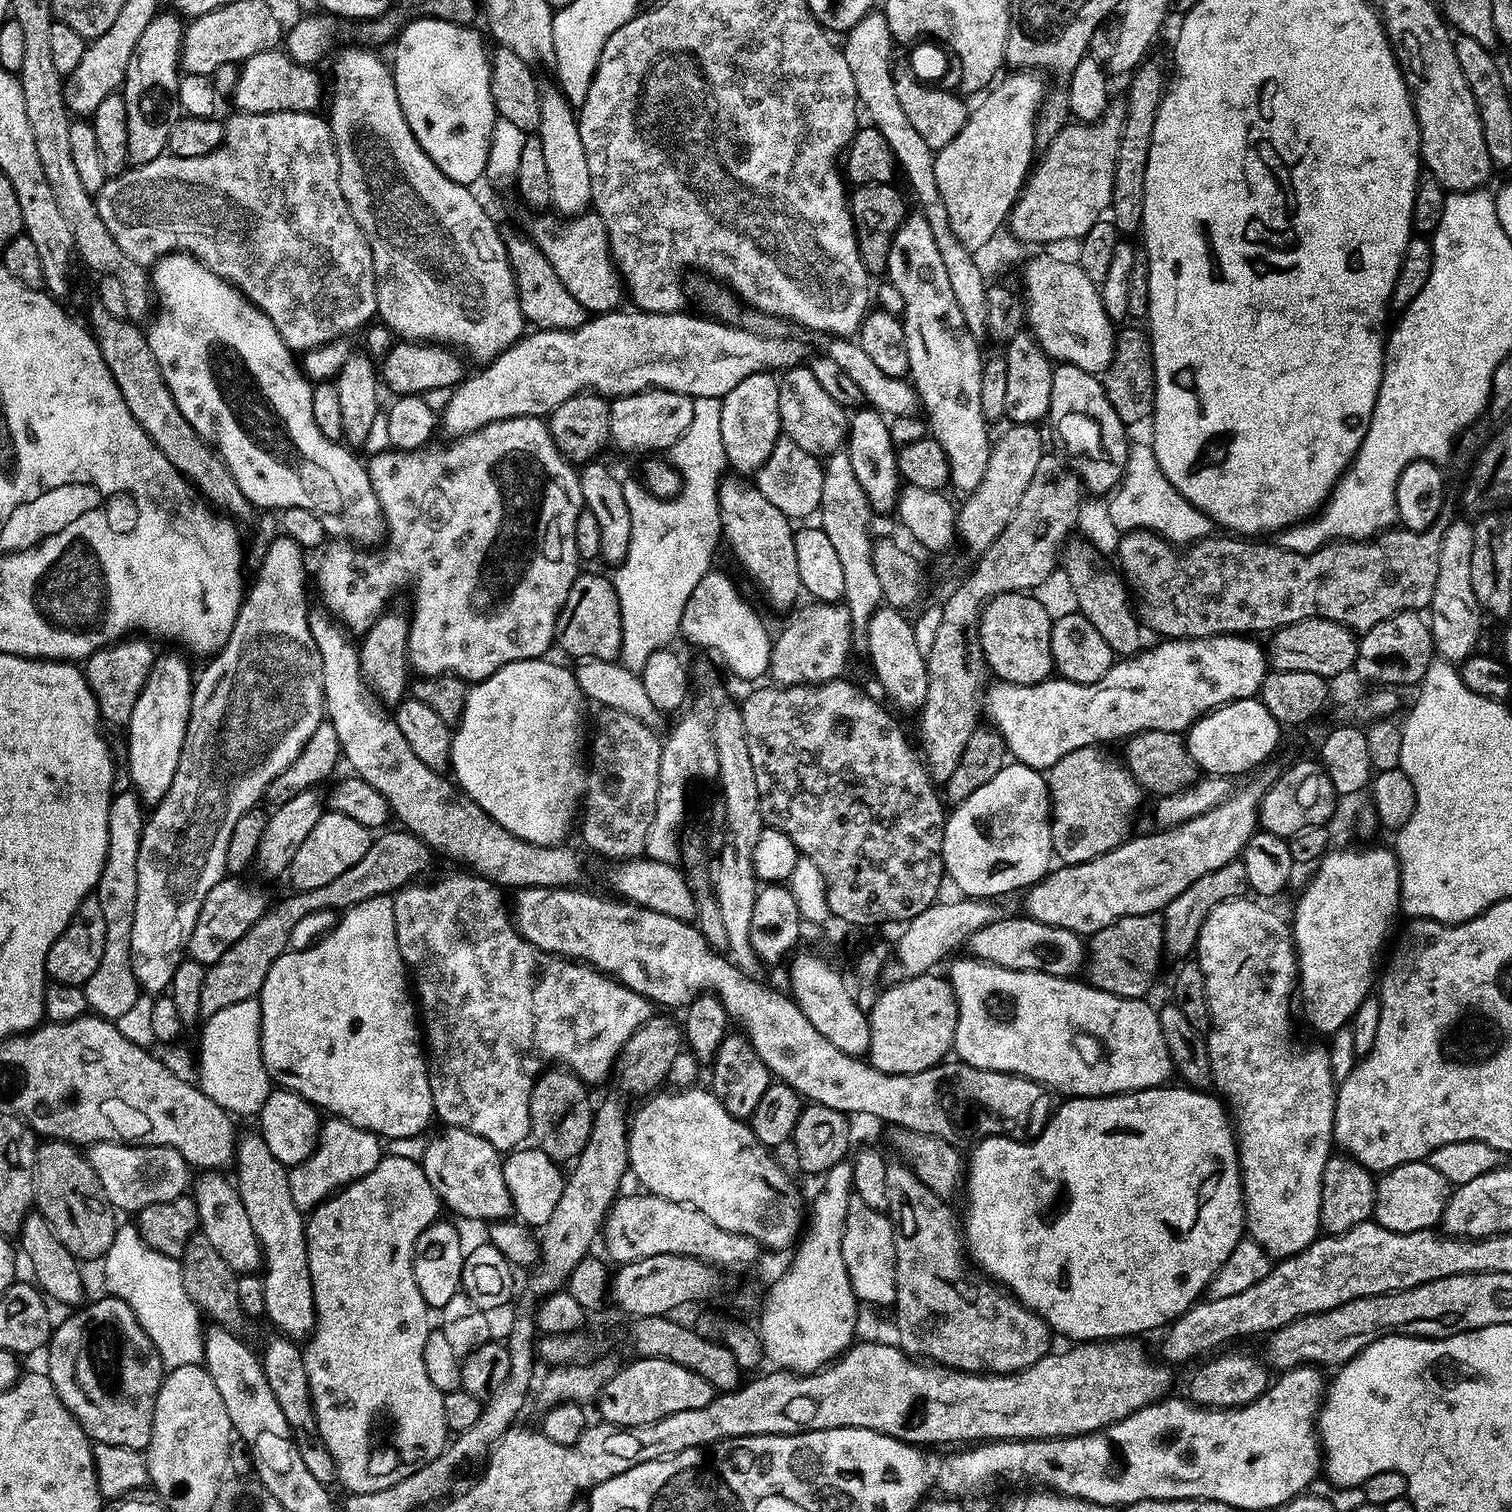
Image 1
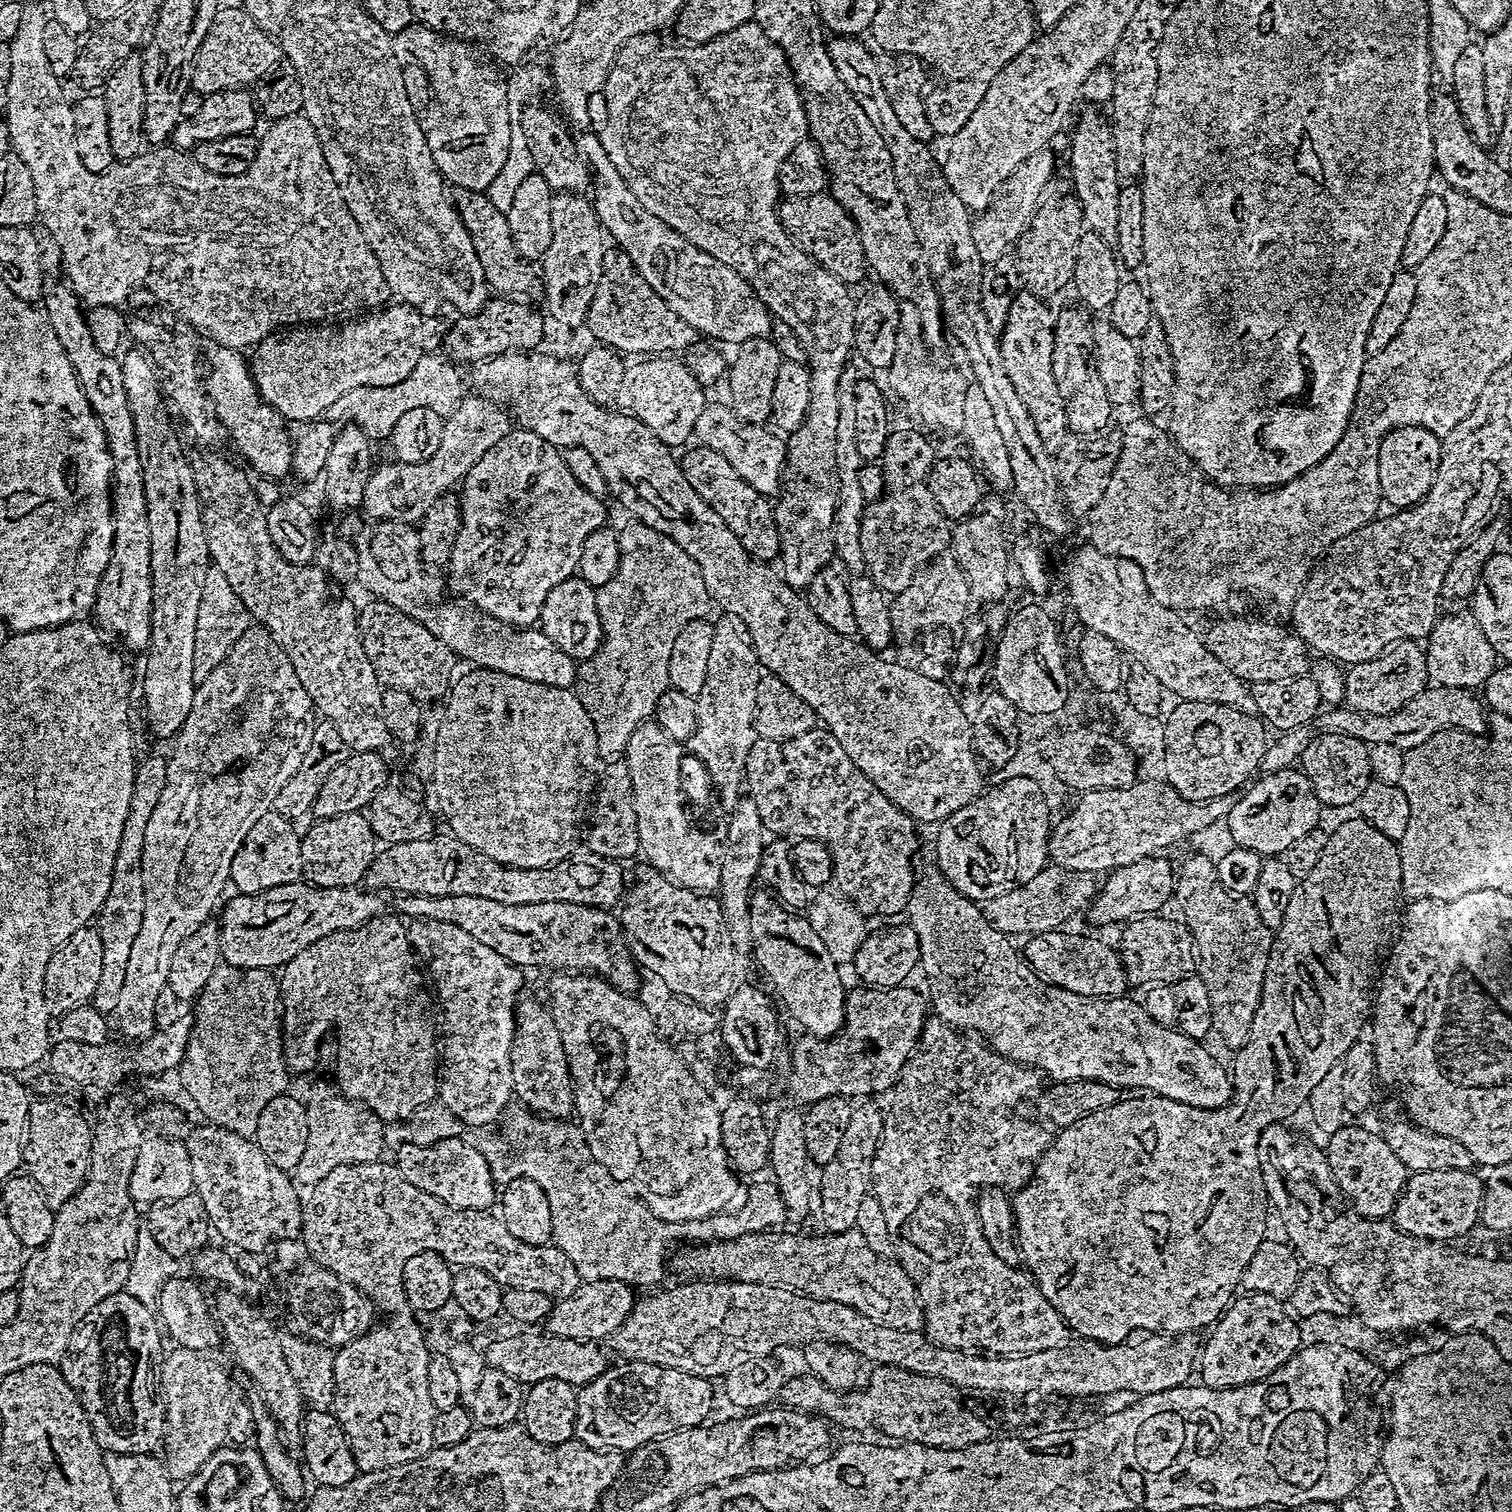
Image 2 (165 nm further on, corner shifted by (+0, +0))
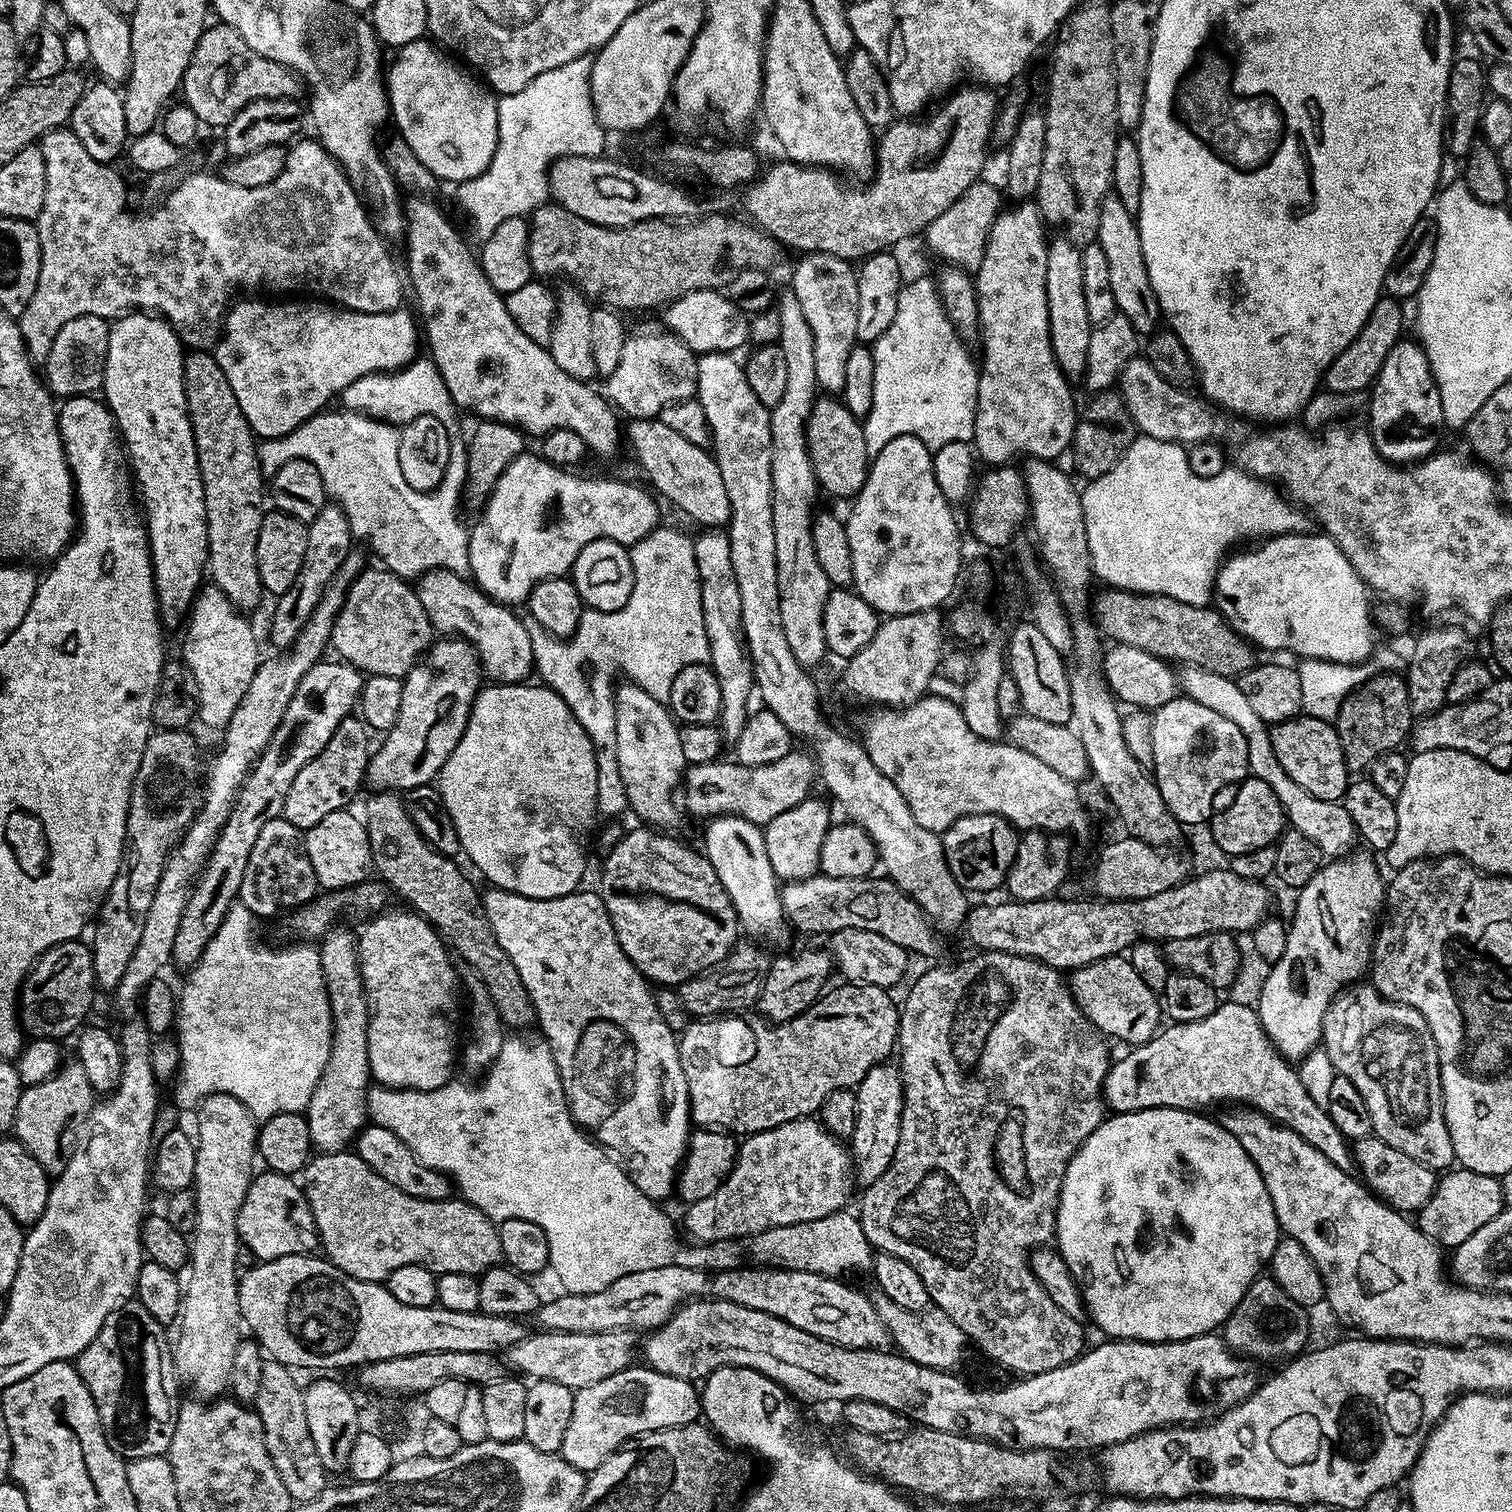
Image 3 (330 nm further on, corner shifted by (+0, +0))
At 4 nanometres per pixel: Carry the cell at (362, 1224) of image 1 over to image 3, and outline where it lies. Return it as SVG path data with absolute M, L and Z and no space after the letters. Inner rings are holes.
M355 1151L320 1152L313 1155L302 1169L302 1187L314 1214L316 1232L320 1235L323 1255L338 1270L359 1280L387 1281L398 1266L424 1264L434 1273L453 1272L479 1277L488 1268L501 1263L500 1234L497 1225L486 1214L463 1198L423 1200L414 1198L398 1186L390 1186L386 1178L374 1174Z

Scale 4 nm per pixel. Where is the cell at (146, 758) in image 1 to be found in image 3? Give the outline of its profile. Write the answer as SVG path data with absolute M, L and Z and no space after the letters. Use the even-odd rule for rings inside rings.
M132 310L111 321L102 399L116 419L130 461L130 472L138 485L139 499L140 496L144 499L143 511L146 513L148 550L152 553L156 602L160 605L160 619L168 626L178 623L180 619L183 621L191 613L193 601L202 588L200 575L205 575L208 562L204 487L184 389L185 355L186 348L180 342L180 335L159 314Z

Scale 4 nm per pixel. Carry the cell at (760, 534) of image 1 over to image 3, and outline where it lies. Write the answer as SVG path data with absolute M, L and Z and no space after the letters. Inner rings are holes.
M655 417L631 419L624 434L627 445L629 442L637 462L644 467L644 472L648 475L647 483L661 497L664 495L670 503L677 504L690 519L704 524L700 526L716 530L727 525L730 518L730 497L726 494L716 457L707 447L700 447L689 439L680 437L677 431L670 430L667 424Z

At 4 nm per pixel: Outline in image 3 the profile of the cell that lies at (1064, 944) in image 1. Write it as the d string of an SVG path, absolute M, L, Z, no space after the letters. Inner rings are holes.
M1123 955L1107 956L1084 968L1077 968L1071 976L1070 987L1076 1005L1105 1037L1128 1044L1124 1046L1135 1046L1156 1035L1162 1021L1161 1001L1157 993L1152 992L1142 978L1138 978L1138 970L1134 970L1132 963Z

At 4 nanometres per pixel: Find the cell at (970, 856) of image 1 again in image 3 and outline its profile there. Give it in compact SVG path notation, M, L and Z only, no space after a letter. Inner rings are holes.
M974 814L958 818L958 822L954 822L942 834L942 839L946 862L956 881L969 894L992 892L999 884L1001 887L1007 881L1008 871L1020 845L1017 829L1003 816L994 814Z

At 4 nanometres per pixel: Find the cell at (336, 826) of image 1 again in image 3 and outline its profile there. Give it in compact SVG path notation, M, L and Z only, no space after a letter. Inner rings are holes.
M341 810L334 814L326 814L318 826L307 829L303 833L305 852L317 876L319 887L324 890L355 888L363 884L373 875L372 855L370 854L370 838L363 819L352 810Z

